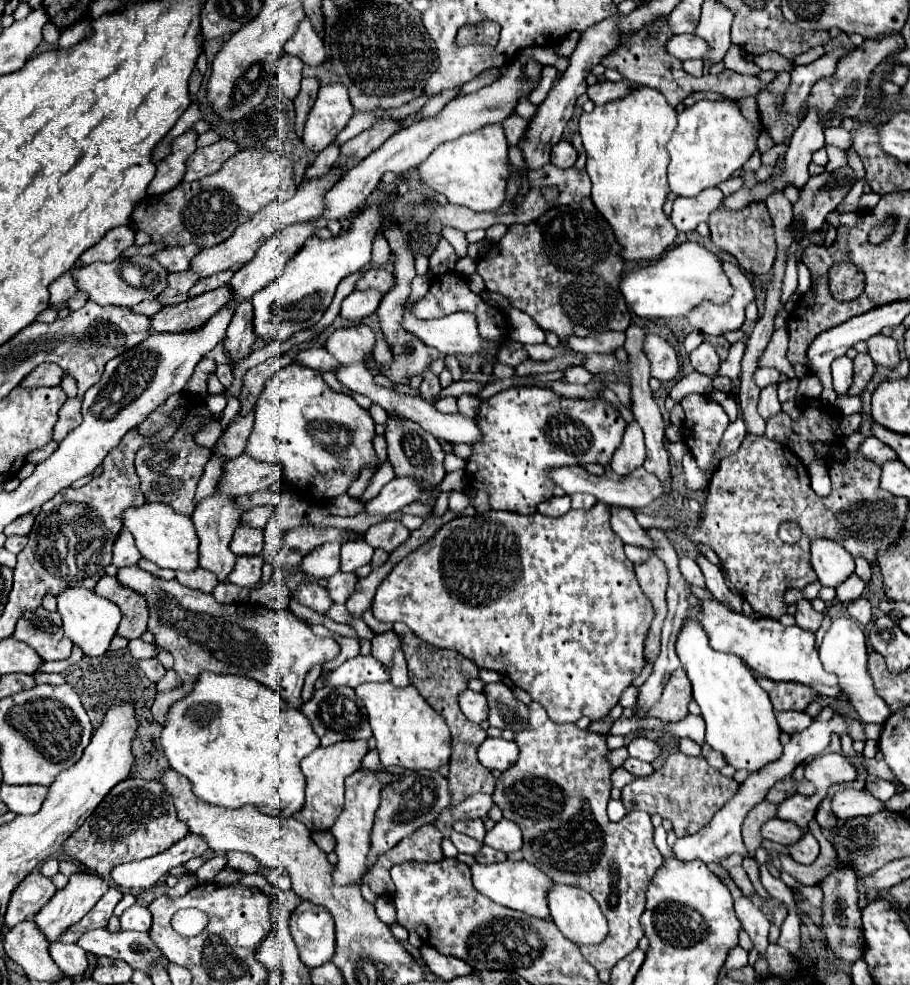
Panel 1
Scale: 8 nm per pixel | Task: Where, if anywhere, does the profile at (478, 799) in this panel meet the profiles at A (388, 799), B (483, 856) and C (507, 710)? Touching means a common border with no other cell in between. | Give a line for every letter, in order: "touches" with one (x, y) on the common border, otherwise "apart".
A: touches (442, 811)
B: apart
C: apart

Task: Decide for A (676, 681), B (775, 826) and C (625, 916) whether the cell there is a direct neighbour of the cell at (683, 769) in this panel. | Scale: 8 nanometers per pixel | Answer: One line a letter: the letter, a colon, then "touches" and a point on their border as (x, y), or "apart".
A: apart
B: apart
C: touches (640, 811)

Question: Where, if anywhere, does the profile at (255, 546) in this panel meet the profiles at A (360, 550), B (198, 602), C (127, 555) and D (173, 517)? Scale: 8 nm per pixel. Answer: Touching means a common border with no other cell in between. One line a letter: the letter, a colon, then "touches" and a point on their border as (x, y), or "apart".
A: apart
B: apart
C: apart
D: apart

